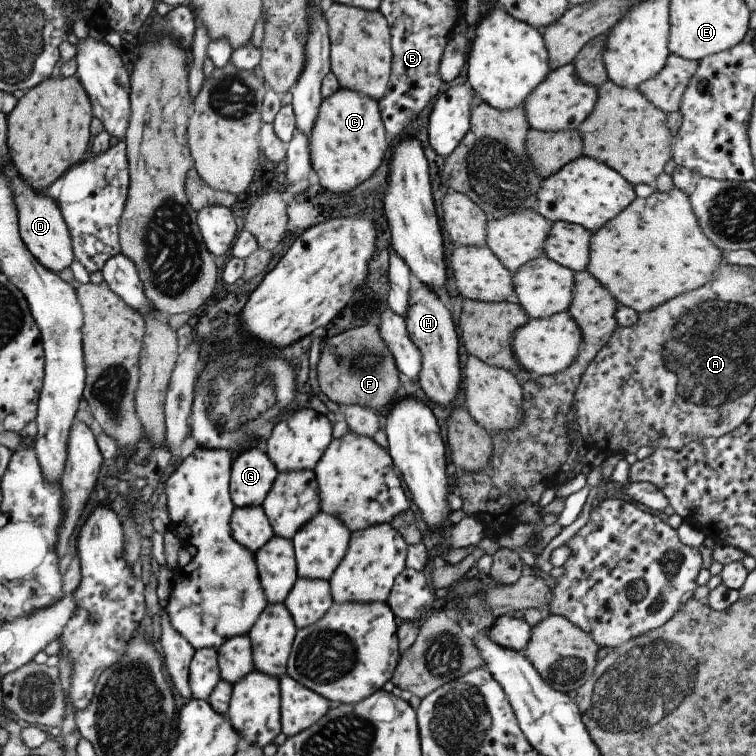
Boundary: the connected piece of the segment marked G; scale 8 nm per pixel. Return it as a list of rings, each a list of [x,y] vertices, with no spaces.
[[[263,448],[241,451],[230,464],[228,491],[233,506],[260,505],[277,473]]]

